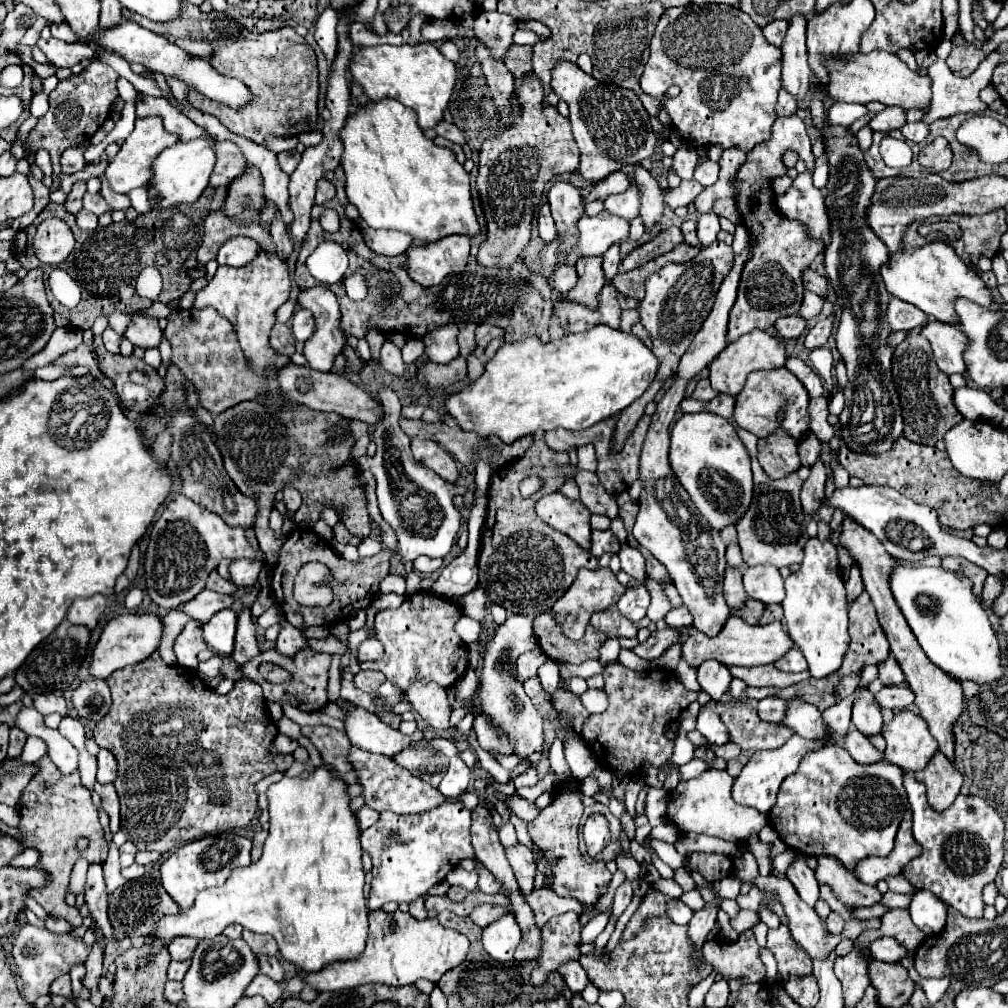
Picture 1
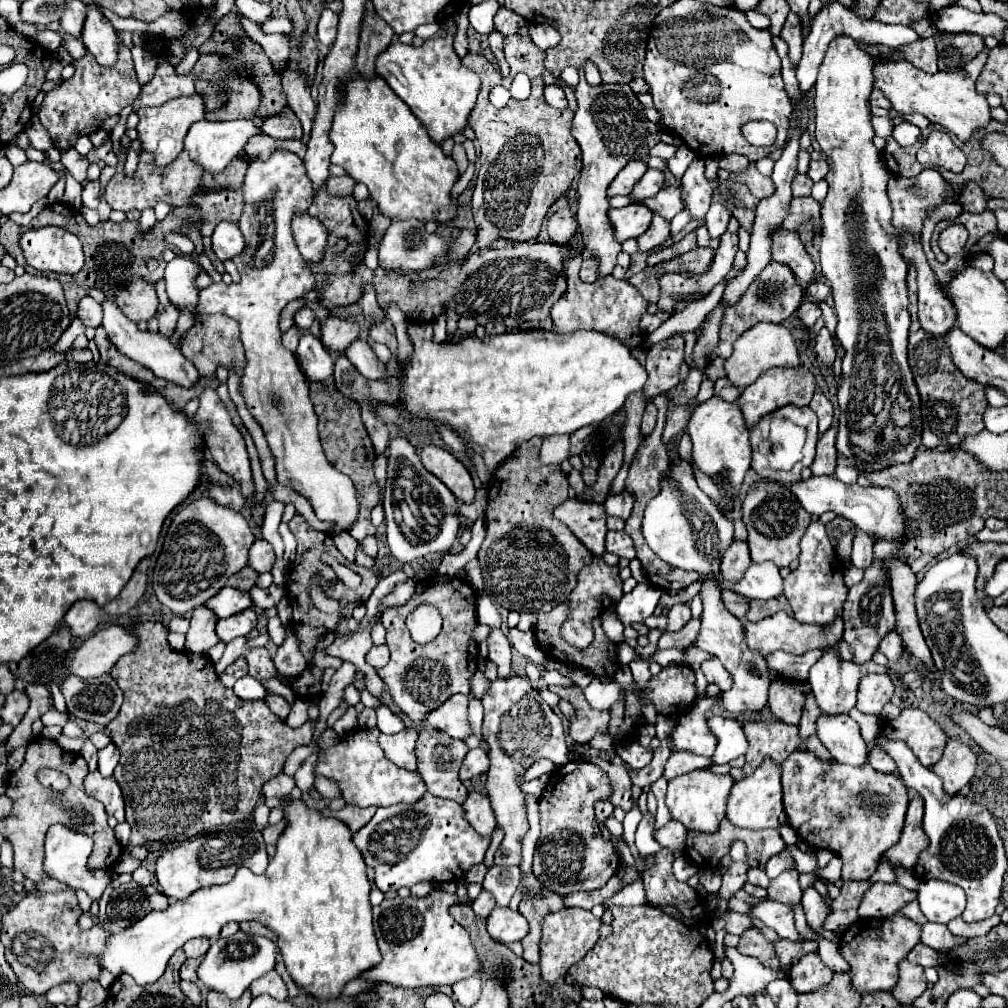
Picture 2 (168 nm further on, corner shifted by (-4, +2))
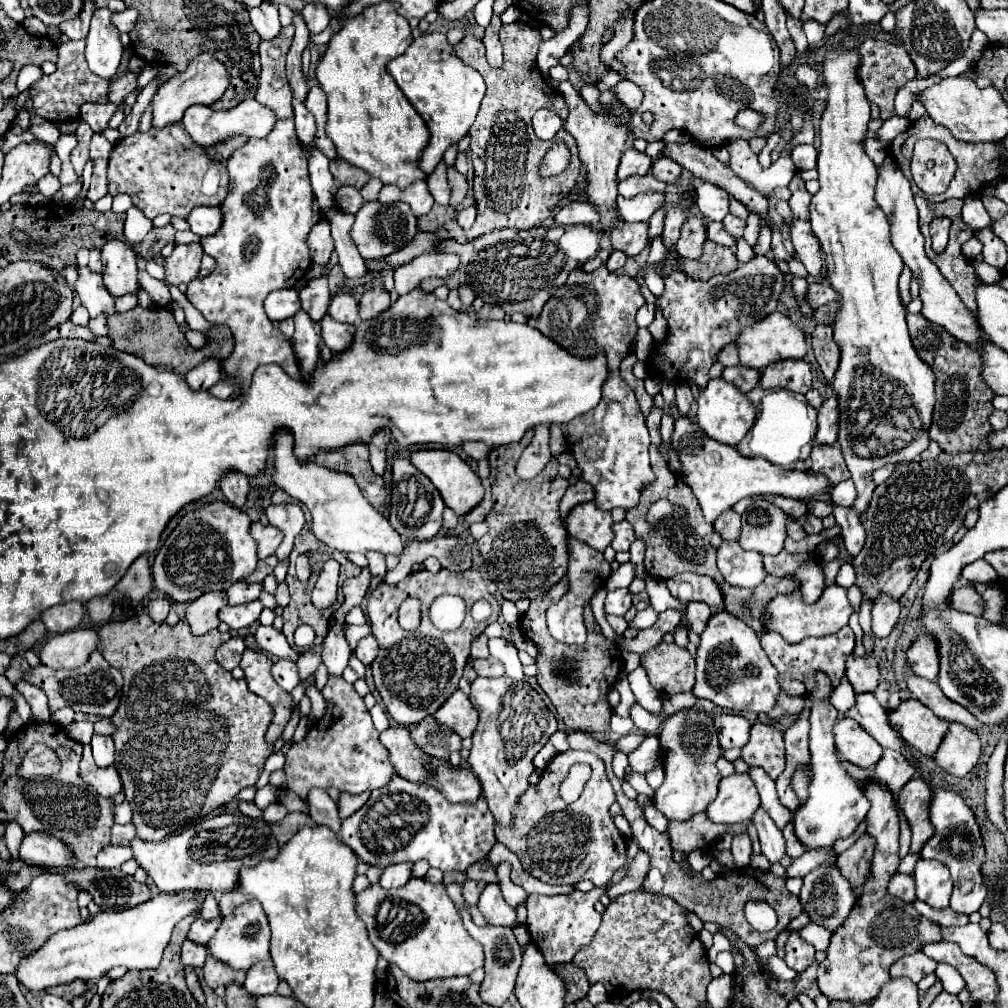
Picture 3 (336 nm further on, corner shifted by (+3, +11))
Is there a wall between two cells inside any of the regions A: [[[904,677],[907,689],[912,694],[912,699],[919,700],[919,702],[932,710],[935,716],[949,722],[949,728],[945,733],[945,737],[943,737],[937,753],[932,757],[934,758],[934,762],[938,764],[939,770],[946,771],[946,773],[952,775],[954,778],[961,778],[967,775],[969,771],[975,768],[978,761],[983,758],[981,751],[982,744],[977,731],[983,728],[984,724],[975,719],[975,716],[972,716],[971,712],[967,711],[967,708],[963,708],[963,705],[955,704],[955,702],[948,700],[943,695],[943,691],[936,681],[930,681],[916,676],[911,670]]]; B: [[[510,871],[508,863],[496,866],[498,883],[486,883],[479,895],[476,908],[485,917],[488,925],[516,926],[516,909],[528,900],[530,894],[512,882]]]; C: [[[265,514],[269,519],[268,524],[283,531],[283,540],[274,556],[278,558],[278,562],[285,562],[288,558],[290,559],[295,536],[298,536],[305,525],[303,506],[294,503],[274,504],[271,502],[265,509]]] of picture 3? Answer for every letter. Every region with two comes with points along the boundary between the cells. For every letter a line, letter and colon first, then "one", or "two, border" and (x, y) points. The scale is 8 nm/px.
A: two, border (949, 723), (951, 721), (962, 723), (976, 731)
B: two, border (498, 883), (499, 891), (503, 898), (515, 909)
C: one

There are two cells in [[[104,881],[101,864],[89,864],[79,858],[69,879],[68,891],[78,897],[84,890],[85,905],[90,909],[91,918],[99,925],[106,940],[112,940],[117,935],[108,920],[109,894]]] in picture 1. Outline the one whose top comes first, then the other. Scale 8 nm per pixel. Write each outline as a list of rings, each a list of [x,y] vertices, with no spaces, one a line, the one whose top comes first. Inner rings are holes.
[[[79,858],[72,870],[71,877],[69,879],[68,891],[76,897],[82,893],[83,889],[85,889],[88,868],[89,863],[87,863],[84,858]]]
[[[89,864],[85,889],[83,889],[85,905],[90,909],[91,918],[99,925],[106,940],[112,940],[117,935],[108,920],[109,894],[104,881],[101,864]]]

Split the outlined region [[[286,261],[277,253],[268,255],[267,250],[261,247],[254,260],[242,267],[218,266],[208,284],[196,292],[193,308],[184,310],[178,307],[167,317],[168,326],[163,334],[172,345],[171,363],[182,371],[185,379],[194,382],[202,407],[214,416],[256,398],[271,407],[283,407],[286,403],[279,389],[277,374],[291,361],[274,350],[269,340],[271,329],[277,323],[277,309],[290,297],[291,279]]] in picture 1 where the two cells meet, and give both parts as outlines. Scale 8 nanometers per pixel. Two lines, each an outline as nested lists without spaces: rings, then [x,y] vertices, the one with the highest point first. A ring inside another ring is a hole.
[[[261,247],[254,260],[242,267],[218,266],[216,274],[208,284],[196,292],[193,306],[194,309],[211,307],[232,323],[239,339],[240,349],[250,363],[253,374],[265,375],[268,379],[266,392],[259,394],[258,398],[271,407],[283,407],[286,403],[279,389],[277,374],[291,362],[286,355],[274,350],[269,340],[271,329],[277,323],[277,309],[290,297],[291,279],[286,261],[287,259],[281,258],[277,253],[268,255],[267,250]]]
[[[211,307],[204,309],[177,308],[167,317],[168,326],[163,334],[172,345],[171,363],[194,382],[201,405],[218,416],[222,411],[244,401],[258,398],[269,384],[265,375],[255,375],[240,349],[239,339],[232,323]]]

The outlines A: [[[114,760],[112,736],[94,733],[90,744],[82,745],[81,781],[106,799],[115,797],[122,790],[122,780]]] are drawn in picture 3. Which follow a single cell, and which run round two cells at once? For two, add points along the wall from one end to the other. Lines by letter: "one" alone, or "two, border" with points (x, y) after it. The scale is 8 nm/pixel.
A: two, border (90, 744), (93, 760), (99, 766), (113, 765)

